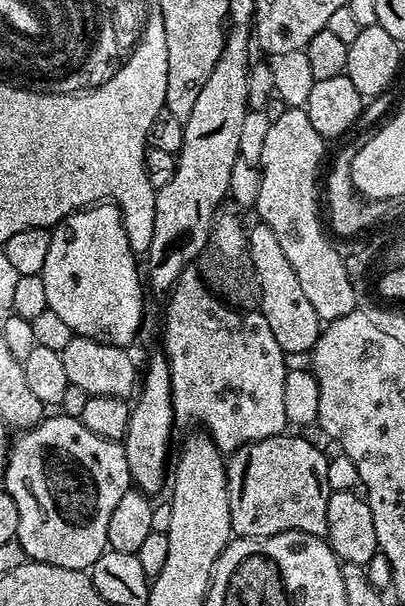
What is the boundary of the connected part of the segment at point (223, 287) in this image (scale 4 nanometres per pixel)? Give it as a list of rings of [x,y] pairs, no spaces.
[[[217,215],[212,221],[210,238],[198,257],[200,276],[204,283],[224,301],[237,310],[256,310],[260,307],[262,286],[254,270],[254,262],[248,249],[246,224],[236,216]]]

